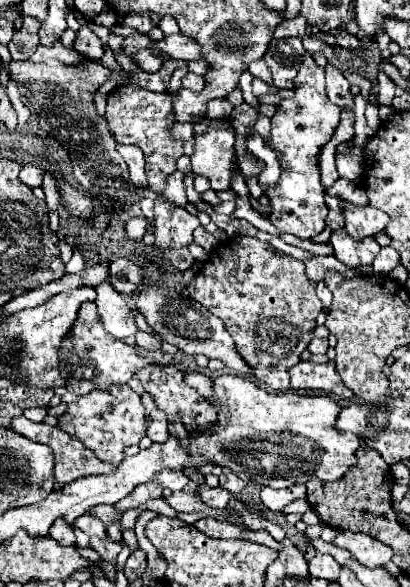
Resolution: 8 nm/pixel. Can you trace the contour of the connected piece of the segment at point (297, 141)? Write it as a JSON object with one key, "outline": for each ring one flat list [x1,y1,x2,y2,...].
{"outline":[[306,52,302,58,294,86,296,94,288,100,282,100,276,114,272,116,270,146,282,154,282,174,276,188,266,192,266,196,272,200,270,220,280,232,296,234,298,238,314,238,326,228,328,216,316,156,318,148,322,148,334,134,340,122,340,108,328,100,328,94,324,90,324,68,314,62,314,56,310,52]]}

